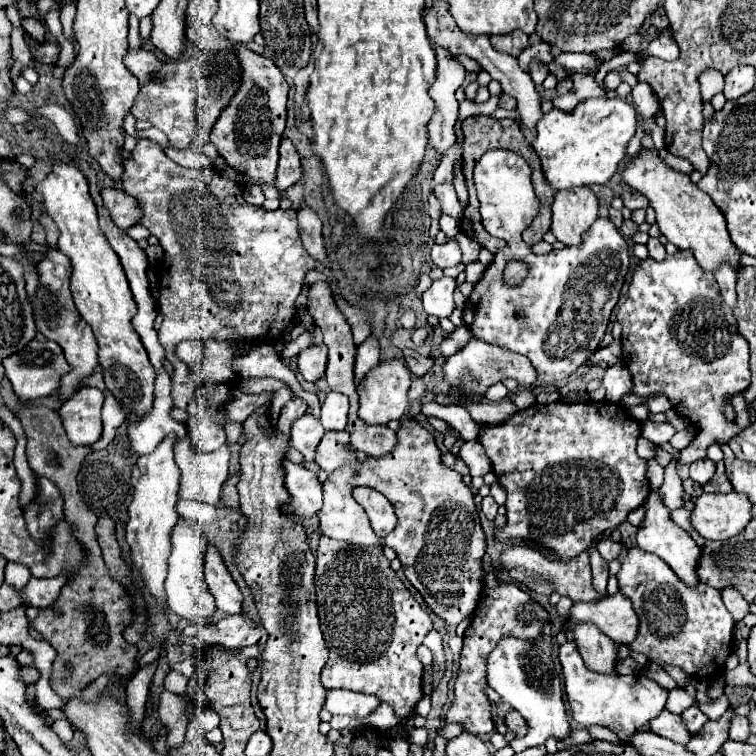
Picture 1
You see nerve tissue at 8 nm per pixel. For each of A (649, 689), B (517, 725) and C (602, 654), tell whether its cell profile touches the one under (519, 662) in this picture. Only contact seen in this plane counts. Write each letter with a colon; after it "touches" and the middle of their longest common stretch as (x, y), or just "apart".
A: touches (564, 697)
B: touches (524, 720)
C: apart

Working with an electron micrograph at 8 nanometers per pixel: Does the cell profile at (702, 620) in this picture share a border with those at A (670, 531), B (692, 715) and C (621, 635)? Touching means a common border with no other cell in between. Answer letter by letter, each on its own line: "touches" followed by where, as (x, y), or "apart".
A: touches (667, 565)
B: apart
C: touches (635, 613)

